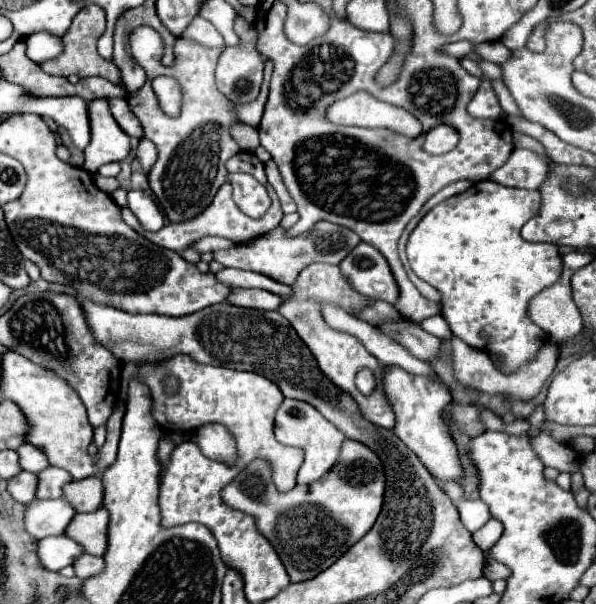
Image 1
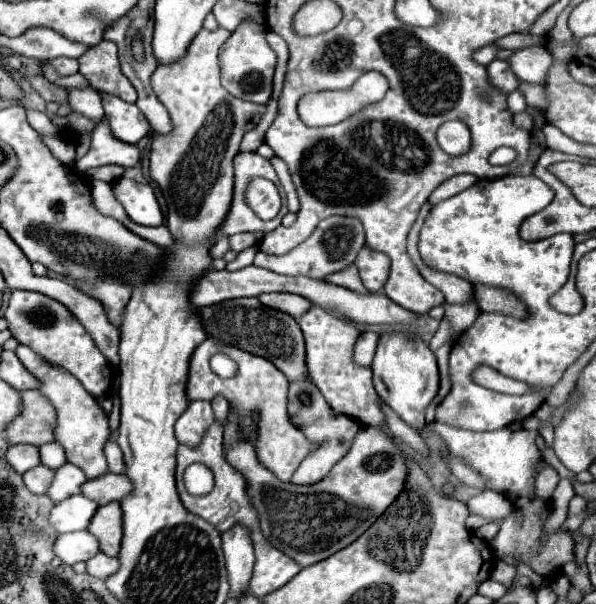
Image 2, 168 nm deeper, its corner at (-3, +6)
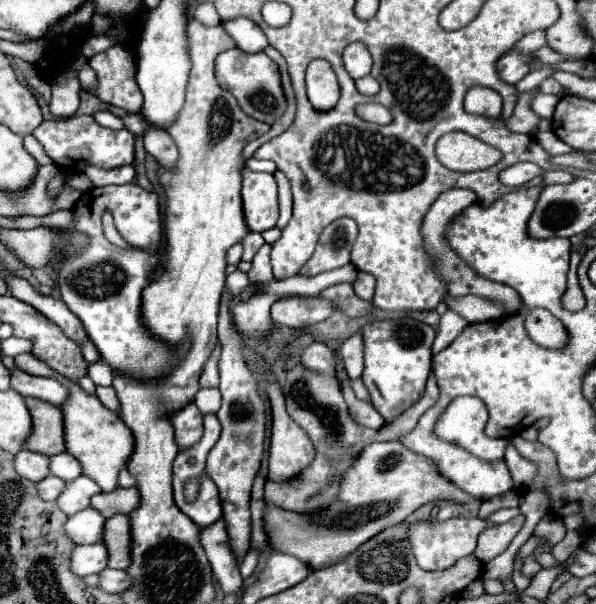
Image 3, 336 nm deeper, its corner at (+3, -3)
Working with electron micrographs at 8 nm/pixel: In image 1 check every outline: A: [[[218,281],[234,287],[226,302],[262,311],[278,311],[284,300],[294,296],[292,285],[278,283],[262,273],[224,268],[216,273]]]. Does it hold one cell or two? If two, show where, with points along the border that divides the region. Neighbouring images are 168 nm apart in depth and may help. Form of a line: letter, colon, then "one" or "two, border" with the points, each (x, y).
A: two, border (235, 289), (237, 287), (261, 288), (278, 294), (284, 299)

